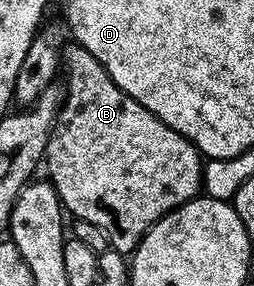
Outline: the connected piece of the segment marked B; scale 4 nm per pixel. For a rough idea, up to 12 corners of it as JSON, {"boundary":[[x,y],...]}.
{"boundary":[[63,52],[43,161],[70,217],[132,254],[202,191],[193,143]]}

